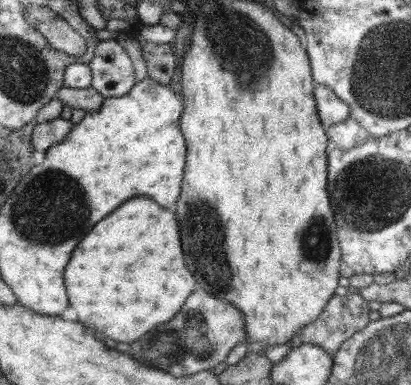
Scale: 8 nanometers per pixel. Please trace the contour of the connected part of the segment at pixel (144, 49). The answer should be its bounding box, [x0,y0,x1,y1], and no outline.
[141,40,176,85]

